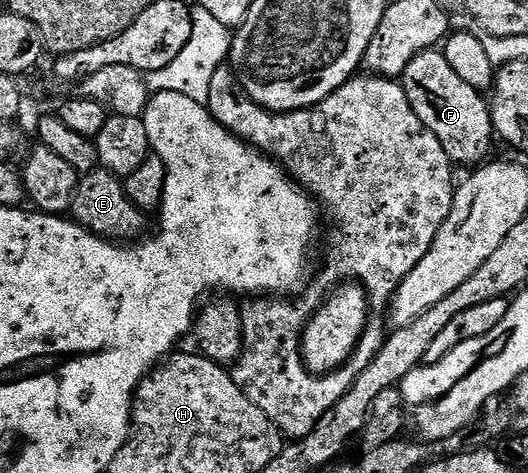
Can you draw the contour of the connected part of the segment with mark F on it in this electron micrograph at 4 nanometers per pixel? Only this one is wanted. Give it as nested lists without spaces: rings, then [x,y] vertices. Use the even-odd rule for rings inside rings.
[[[430,50],[411,58],[407,70],[399,77],[399,83],[407,94],[407,102],[411,102],[411,110],[415,110],[415,114],[419,114],[419,122],[439,138],[453,165],[477,166],[490,159],[489,147],[495,141],[490,101],[467,86],[467,82],[451,70],[451,62],[447,62],[444,51]]]

